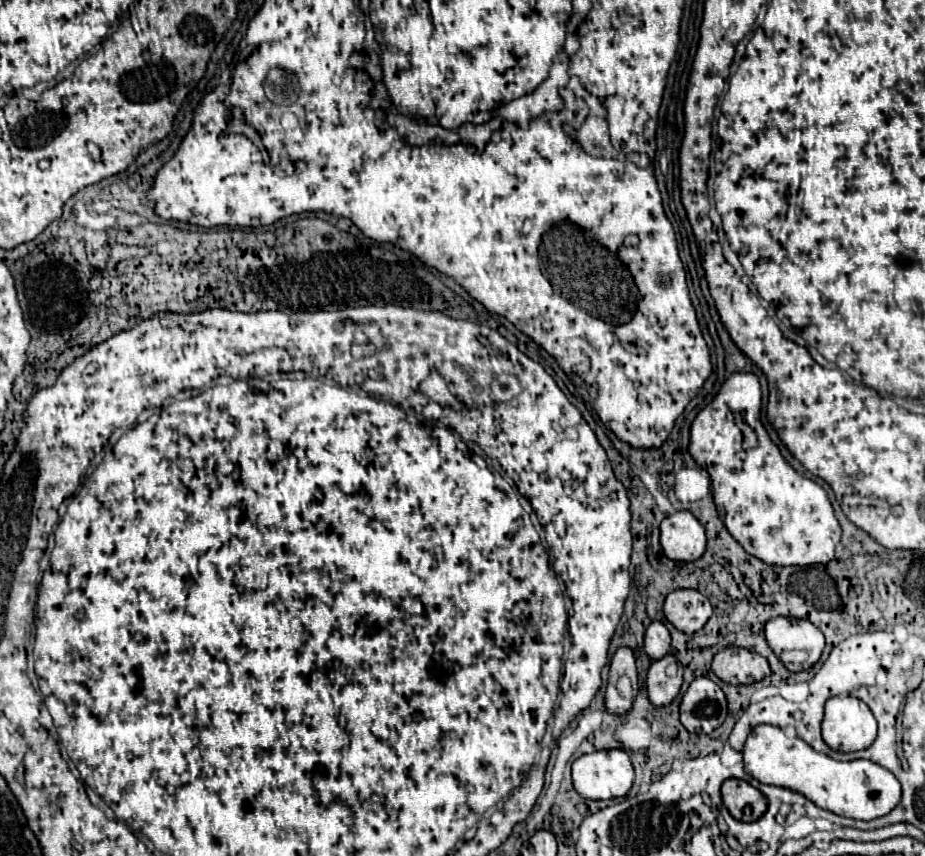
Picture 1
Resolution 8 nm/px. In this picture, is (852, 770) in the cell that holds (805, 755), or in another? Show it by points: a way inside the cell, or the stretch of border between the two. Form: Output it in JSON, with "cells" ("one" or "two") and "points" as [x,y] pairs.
{"cells":"one","points":[[829,768]]}

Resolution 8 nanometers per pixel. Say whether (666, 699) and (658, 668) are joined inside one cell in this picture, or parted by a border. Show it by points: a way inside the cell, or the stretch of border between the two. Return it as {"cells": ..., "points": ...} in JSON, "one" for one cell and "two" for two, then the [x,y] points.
{"cells":"one","points":[[654,689]]}

